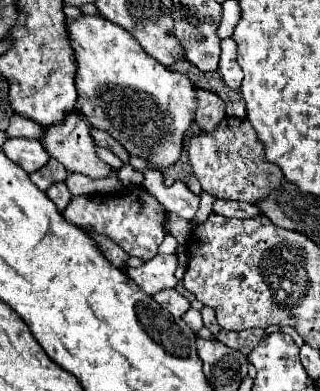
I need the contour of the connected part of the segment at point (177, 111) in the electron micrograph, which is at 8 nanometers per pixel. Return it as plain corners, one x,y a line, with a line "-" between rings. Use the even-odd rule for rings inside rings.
81,17
67,21
71,45
77,57
77,91
79,91
79,111
87,121
101,131
107,131
115,141
119,141
129,155
141,157
155,169
165,171
173,167
183,153
183,139
189,127
195,123
195,87
187,75
177,73
147,55
141,45
119,25
107,21
105,17

